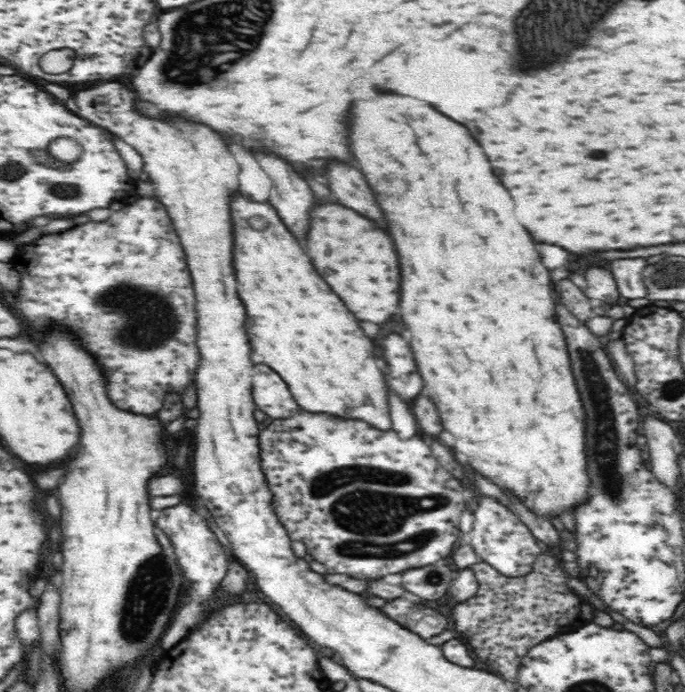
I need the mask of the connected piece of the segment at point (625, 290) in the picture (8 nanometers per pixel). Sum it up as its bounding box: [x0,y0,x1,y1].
[612,258,648,301]

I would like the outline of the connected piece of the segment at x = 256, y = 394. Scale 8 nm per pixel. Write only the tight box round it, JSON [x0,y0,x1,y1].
[251,364,298,419]

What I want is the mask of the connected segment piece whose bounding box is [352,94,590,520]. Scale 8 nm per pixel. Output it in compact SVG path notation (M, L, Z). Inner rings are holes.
M384 94L378 100L360 102L354 106L352 150L370 186L376 190L380 206L384 208L388 216L390 234L394 238L394 244L400 256L400 266L404 268L402 270L400 310L402 310L408 330L412 332L410 344L414 346L412 350L418 362L418 372L426 380L422 392L426 396L432 396L430 400L436 404L440 414L450 414L450 416L442 416L440 420L442 420L444 430L450 430L450 434L456 440L462 442L464 438L464 442L472 444L474 428L478 430L478 448L456 448L456 450L468 456L470 466L480 476L484 476L488 482L498 486L502 492L518 498L526 508L535 512L538 518L554 520L560 514L574 514L572 508L582 506L586 498L590 498L590 476L586 474L586 410L582 410L582 398L574 382L574 374L570 366L570 352L566 350L566 336L562 334L562 328L558 326L558 322L554 322L554 298L552 298L552 286L550 286L550 272L540 262L532 236L516 220L514 200L510 198L508 190L500 184L500 180L494 176L494 172L490 172L490 162L484 156L484 150L462 124L452 122L438 110L430 108L426 102L420 102L416 98L406 98L406 96L394 96L394 94Z

